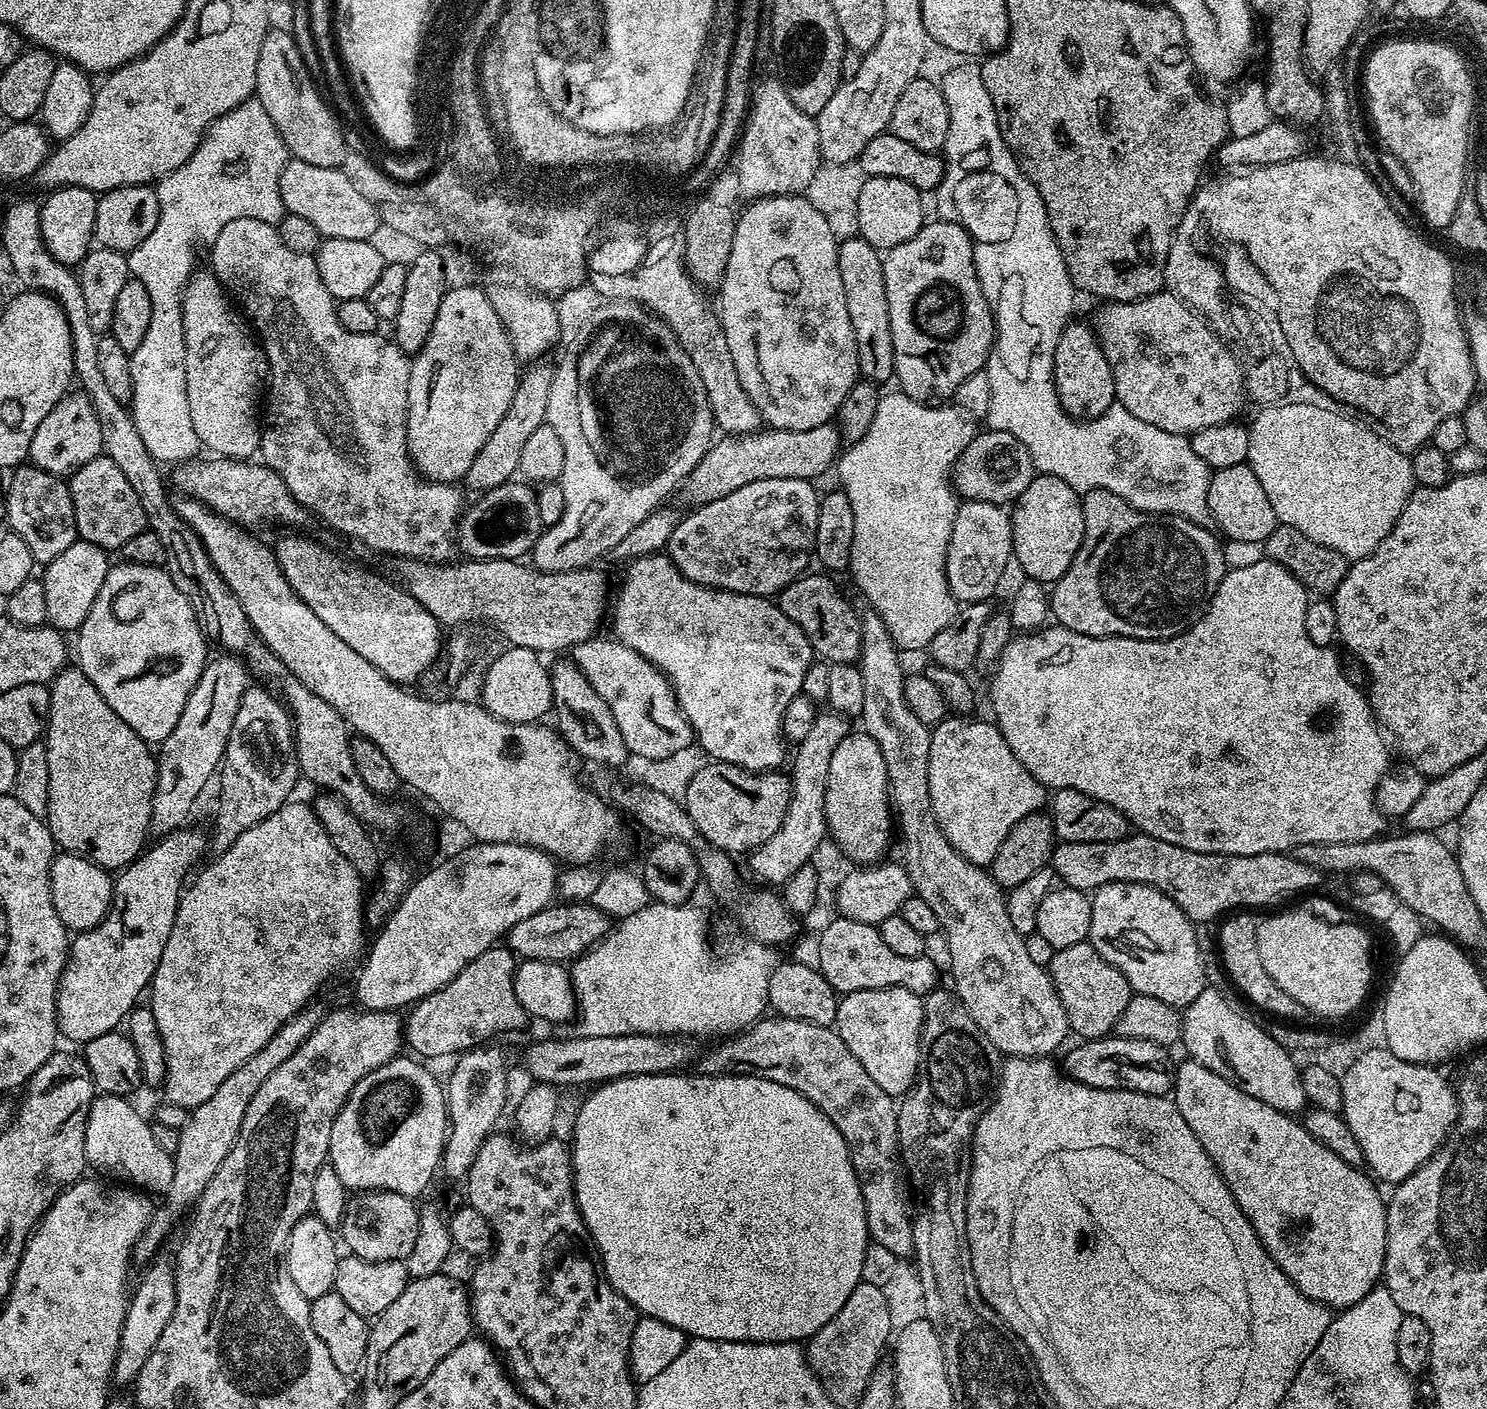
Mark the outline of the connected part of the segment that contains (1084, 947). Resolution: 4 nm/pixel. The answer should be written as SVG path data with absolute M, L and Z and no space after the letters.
M1087 942L1056 949L1047 970L1066 1010L1069 1029L1084 1040L1098 1040L1109 1035L1115 1029L1122 1010L1126 1010L1126 1002L1130 1002L1134 994L1122 970L1110 966L1110 962L1106 962L1106 958L1102 958L1102 954Z

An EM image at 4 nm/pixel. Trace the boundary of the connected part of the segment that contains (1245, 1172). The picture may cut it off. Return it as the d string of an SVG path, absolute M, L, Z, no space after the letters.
M1184 1058L1184 1061L1176 1064L1174 1099L1182 1118L1186 1118L1186 1126L1190 1126L1190 1130L1194 1130L1198 1142L1202 1142L1202 1150L1206 1150L1206 1154L1210 1154L1214 1166L1226 1182L1230 1194L1234 1194L1234 1202L1238 1202L1242 1214L1246 1214L1250 1226L1254 1226L1262 1246L1270 1254L1270 1258L1274 1258L1276 1265L1288 1275L1290 1282L1294 1282L1294 1286L1298 1286L1298 1290L1302 1290L1302 1294L1322 1302L1333 1310L1343 1310L1362 1302L1362 1298L1366 1298L1366 1294L1370 1294L1370 1290L1381 1283L1386 1258L1386 1214L1388 1209L1385 1197L1383 1195L1380 1197L1373 1177L1367 1171L1342 1162L1342 1158L1338 1158L1338 1154L1334 1154L1334 1150L1326 1150L1326 1146L1322 1146L1322 1142L1310 1138L1310 1134L1299 1119L1293 1118L1289 1113L1274 1110L1274 1106L1270 1106L1266 1102L1258 1102L1258 1098L1246 1094L1237 1084L1232 1084L1226 1078L1214 1074L1214 1070L1206 1070L1206 1066L1202 1066L1194 1059Z

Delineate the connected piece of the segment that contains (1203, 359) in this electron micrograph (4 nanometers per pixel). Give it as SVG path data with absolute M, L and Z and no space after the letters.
M1161 290L1130 302L1108 302L1096 312L1094 331L1114 374L1116 399L1134 418L1170 434L1191 438L1208 427L1237 419L1244 408L1244 370L1237 353L1182 298Z

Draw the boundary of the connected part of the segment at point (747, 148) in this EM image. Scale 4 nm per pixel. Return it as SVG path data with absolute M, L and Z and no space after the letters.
M779 79L759 84L752 93L752 106L734 156L740 192L749 201L765 196L799 196L822 165L816 121L790 102L790 94Z

